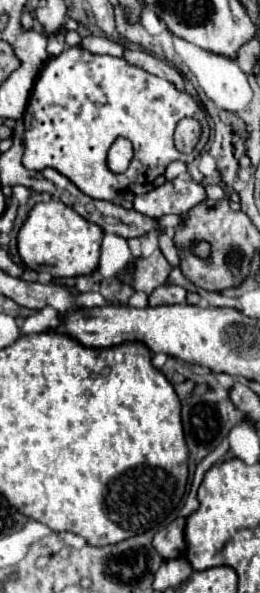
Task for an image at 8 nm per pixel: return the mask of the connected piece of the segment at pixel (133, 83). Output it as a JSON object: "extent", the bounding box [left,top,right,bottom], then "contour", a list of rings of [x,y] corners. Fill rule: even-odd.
{"extent":[22,48,206,200],"contour":[[[64,48],[60,56],[46,60],[34,82],[24,112],[26,144],[22,164],[36,172],[54,168],[90,198],[114,200],[134,182],[154,182],[170,162],[180,160],[188,164],[194,160],[192,154],[178,152],[172,140],[176,124],[186,116],[196,116],[202,124],[206,144],[206,116],[188,92],[176,90],[168,80],[130,66],[122,58]],[[118,136],[134,144],[134,158],[124,174],[114,174],[106,166],[106,152]]]}

